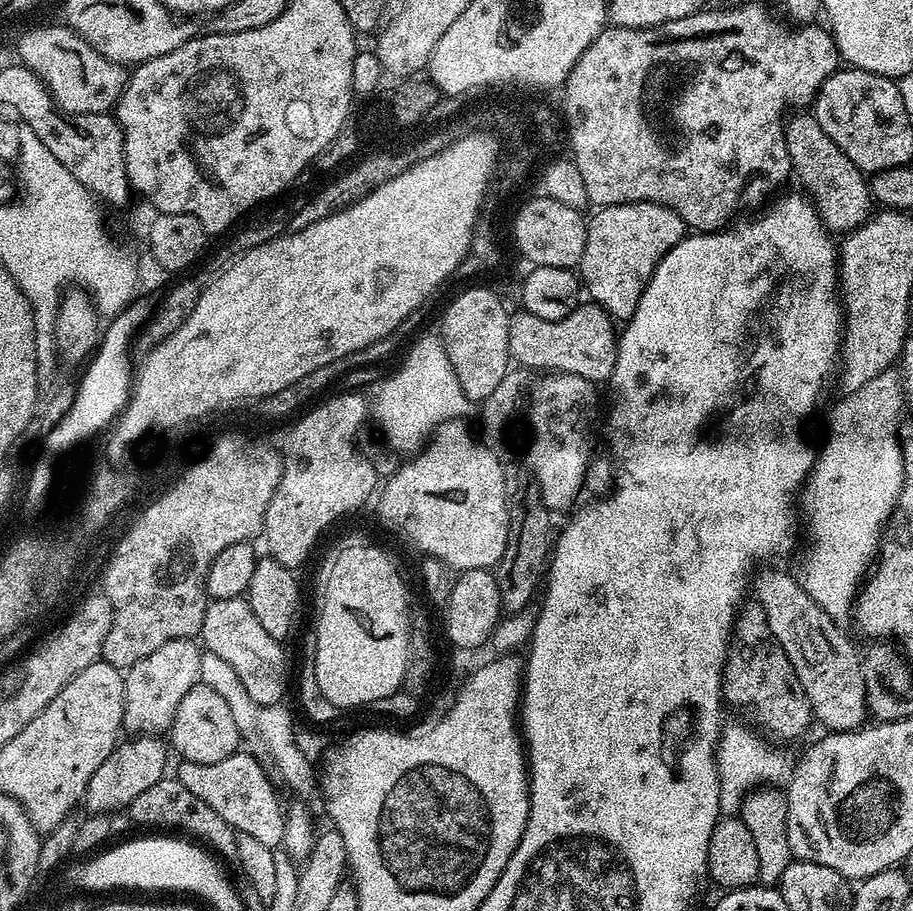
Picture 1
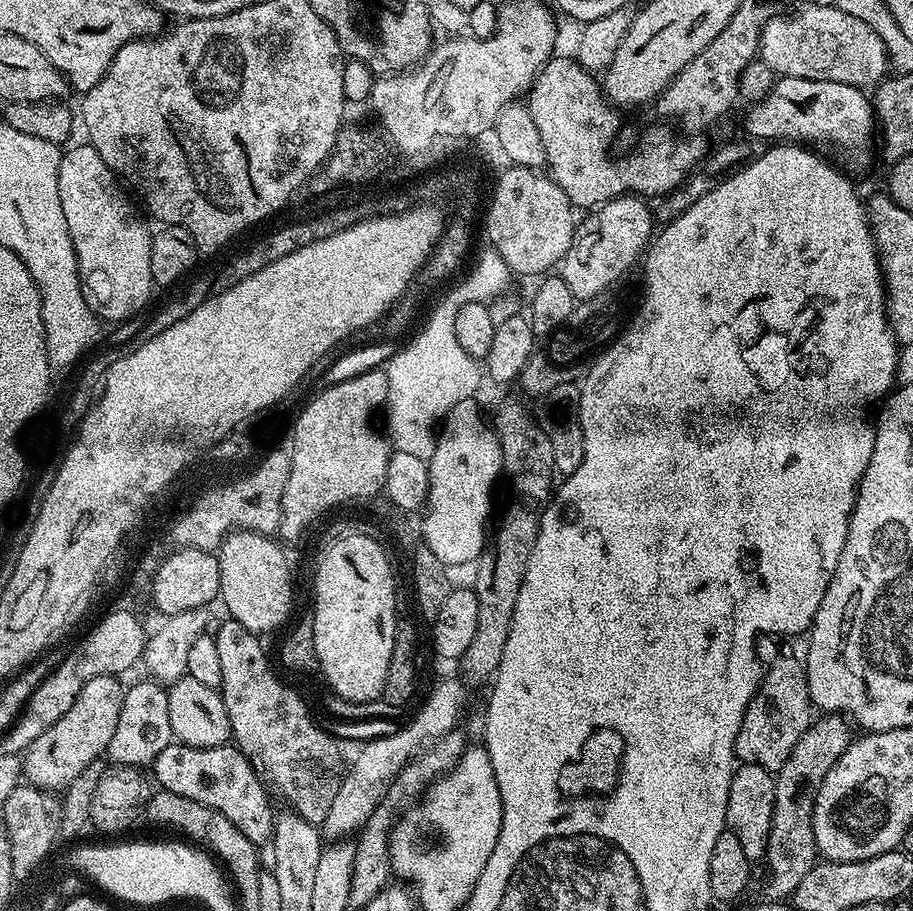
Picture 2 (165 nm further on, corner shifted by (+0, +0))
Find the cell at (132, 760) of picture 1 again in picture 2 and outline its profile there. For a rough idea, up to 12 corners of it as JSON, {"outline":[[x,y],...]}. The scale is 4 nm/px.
{"outline":[[129,683],[106,753],[150,766],[173,743],[168,688]]}

